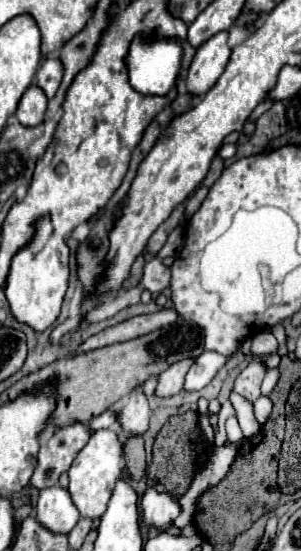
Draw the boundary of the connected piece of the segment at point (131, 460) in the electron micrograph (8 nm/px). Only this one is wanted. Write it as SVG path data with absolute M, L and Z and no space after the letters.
M133 437L125 445L125 461L133 481L145 477L145 451L143 451L143 437Z

